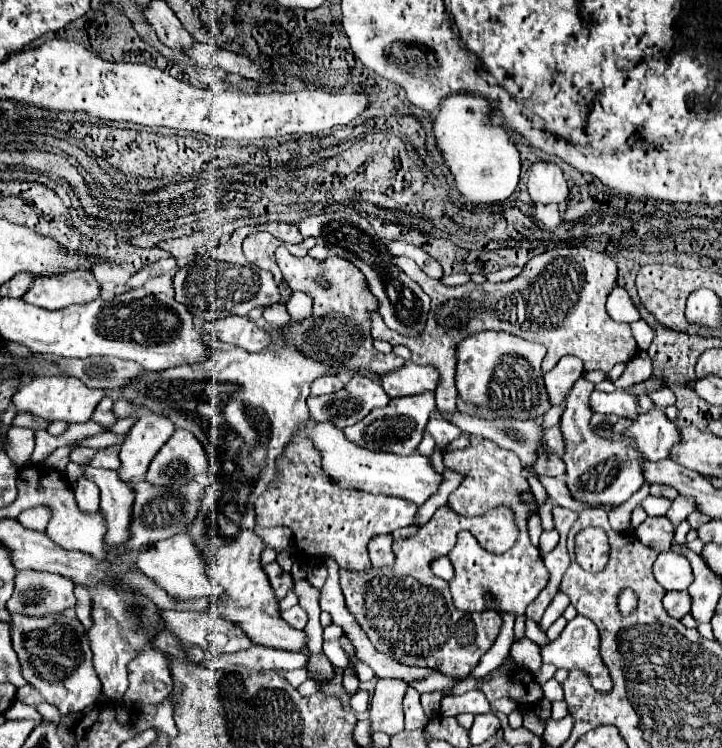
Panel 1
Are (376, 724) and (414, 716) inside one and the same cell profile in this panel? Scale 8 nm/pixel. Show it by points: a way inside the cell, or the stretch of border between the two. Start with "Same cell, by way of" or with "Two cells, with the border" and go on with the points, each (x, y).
Two cells, with the border (406, 729), (403, 700), (408, 686)

